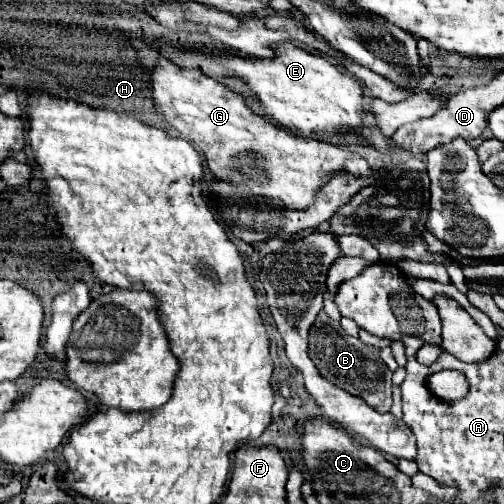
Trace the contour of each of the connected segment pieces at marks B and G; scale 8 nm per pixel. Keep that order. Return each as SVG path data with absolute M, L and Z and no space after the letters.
M322 310L316 318L316 324L310 330L310 350L308 350L312 362L322 372L326 380L336 384L338 388L362 396L372 408L380 412L388 412L392 406L392 370L382 362L380 348L360 344L360 340L348 336L342 328L332 326L330 318Z
M160 58L154 68L154 74L152 74L152 90L154 90L156 108L166 116L170 126L174 126L178 132L182 132L182 136L186 140L190 140L200 152L204 152L208 168L212 170L212 174L216 172L214 176L218 180L234 184L234 170L236 170L236 172L240 172L240 178L254 182L254 184L250 184L250 186L254 186L254 194L278 200L280 204L284 204L290 210L304 210L310 204L314 204L316 194L338 172L350 172L356 178L368 178L374 174L372 168L368 166L368 162L364 158L360 158L358 154L348 152L340 146L322 142L322 140L294 136L288 130L284 130L282 126L274 124L272 120L258 116L256 112L252 112L246 106L246 100L240 94L236 94L228 86L204 76L198 68L182 68L182 66L172 64L166 58Z

